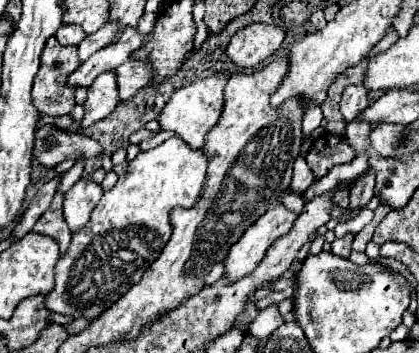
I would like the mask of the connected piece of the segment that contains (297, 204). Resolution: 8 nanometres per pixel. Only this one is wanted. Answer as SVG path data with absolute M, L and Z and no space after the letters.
M287 192L287 194L281 194L281 196L283 196L281 202L283 202L283 206L285 206L287 210L291 210L291 212L295 212L295 214L301 212L301 208L303 208L303 198L301 198L299 194Z

